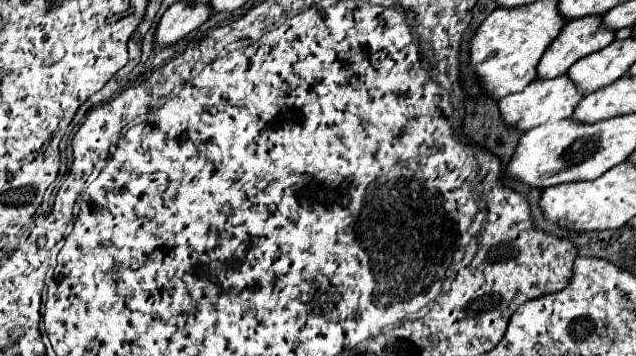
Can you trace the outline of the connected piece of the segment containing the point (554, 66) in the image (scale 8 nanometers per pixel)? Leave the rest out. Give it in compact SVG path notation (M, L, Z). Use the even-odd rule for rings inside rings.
M586 16L586 20L568 20L562 32L552 40L538 62L538 78L556 78L586 54L598 52L614 40L612 32L602 28L598 16Z

